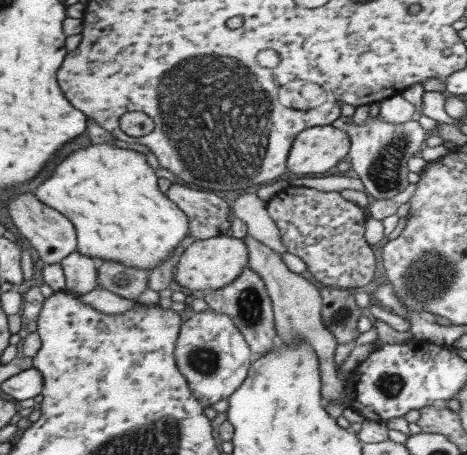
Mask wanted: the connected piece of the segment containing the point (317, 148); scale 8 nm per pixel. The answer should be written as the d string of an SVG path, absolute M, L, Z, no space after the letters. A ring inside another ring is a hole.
M331 125L308 127L289 145L286 169L295 175L323 173L348 155L348 135Z

